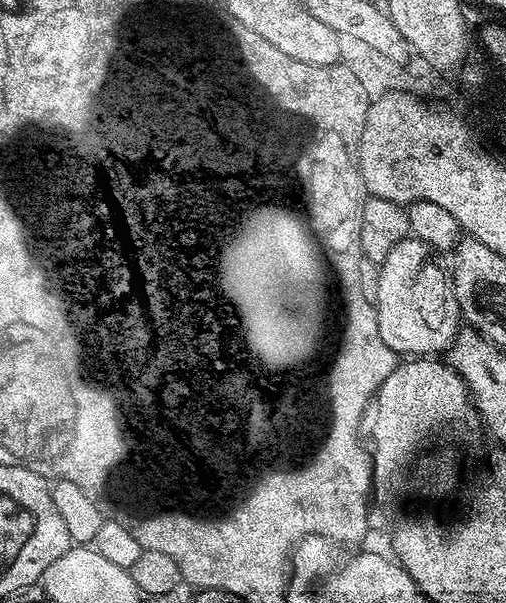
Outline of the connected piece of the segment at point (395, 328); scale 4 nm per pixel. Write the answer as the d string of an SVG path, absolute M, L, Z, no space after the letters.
M406 238L393 247L380 265L379 298L375 305L379 338L383 338L393 352L406 352L404 355L409 358L429 358L444 353L456 339L462 319L446 269L444 272L433 257L434 253L423 241Z

